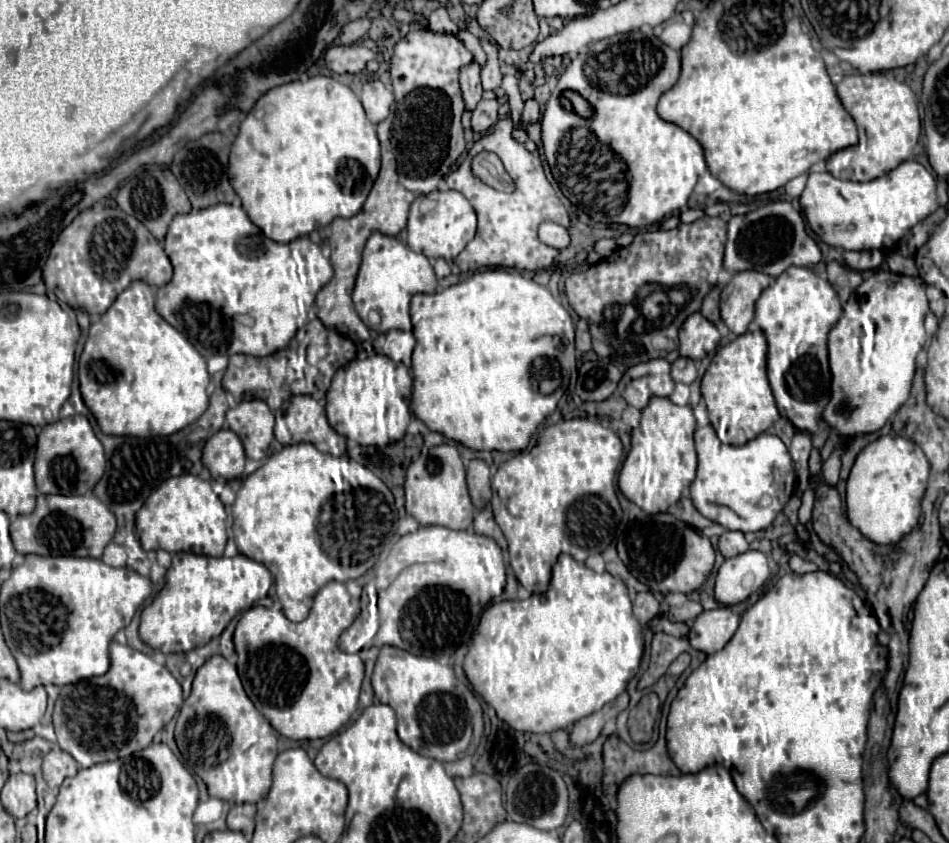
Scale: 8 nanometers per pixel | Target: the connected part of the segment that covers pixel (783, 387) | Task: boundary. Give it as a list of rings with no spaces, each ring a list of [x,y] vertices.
[[[791,265],[775,283],[761,293],[755,305],[755,323],[767,337],[767,375],[783,417],[795,427],[813,433],[829,399],[827,333],[841,317],[841,303],[829,281],[807,267]]]

